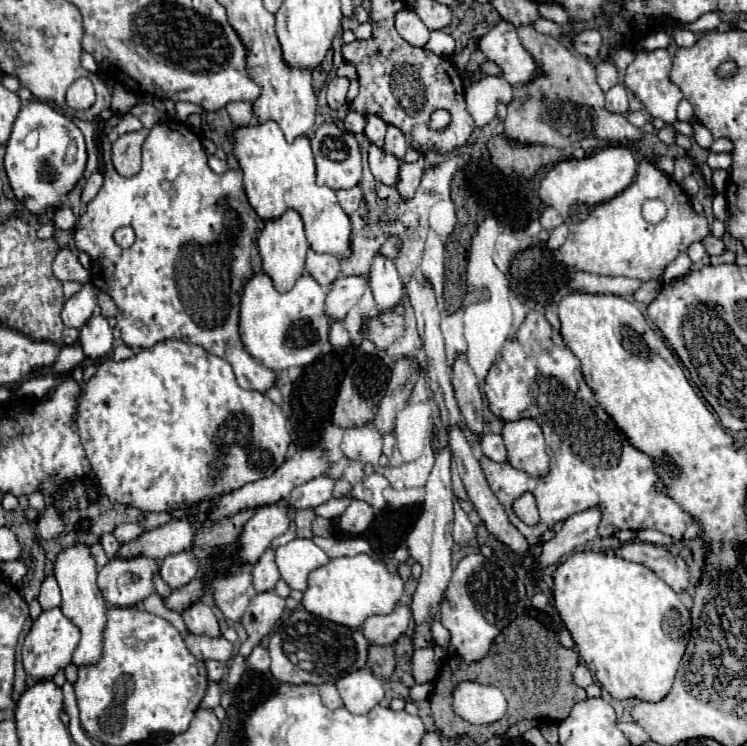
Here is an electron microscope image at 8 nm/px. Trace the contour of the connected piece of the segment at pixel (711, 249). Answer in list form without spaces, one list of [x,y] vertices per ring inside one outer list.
[[[708,235],[702,243],[704,243],[704,247],[706,247],[706,251],[708,251],[710,255],[722,255],[722,253],[726,251],[724,241],[722,241],[722,239],[716,239],[714,235]]]

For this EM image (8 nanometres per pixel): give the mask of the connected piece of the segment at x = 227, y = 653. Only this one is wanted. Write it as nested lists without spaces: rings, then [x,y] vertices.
[[[186,633],[184,635],[184,643],[188,647],[188,651],[198,657],[200,661],[208,661],[208,659],[216,659],[220,663],[226,663],[232,657],[232,643],[226,641],[224,637],[208,637],[208,635],[194,635],[194,633]]]

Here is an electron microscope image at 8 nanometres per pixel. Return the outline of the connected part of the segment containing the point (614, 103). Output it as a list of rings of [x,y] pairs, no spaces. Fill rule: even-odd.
[[[614,85],[612,89],[606,91],[606,107],[608,111],[614,113],[622,113],[622,115],[628,113],[628,93],[624,85]]]

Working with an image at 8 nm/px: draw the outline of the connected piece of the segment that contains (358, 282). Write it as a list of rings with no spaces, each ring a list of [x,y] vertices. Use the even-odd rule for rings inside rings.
[[[350,275],[350,277],[338,277],[332,283],[332,289],[326,297],[326,313],[332,319],[344,319],[346,313],[360,301],[360,297],[368,291],[368,277],[364,275]]]

